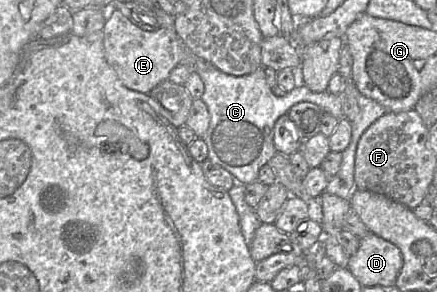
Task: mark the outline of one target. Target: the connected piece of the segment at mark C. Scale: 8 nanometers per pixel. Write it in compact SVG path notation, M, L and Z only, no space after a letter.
M214 66L208 69L198 69L196 72L204 83L204 93L201 99L210 114L209 128L200 138L207 145L207 158L220 165L235 178L235 184L228 193L238 213L245 243L249 246L261 222L255 209L245 201L245 185L257 181L260 168L277 153L273 141L276 121L299 102L314 103L338 120L345 119L340 95L328 90L313 92L299 82L286 95L277 97L266 82L264 67L244 76L233 76Z

